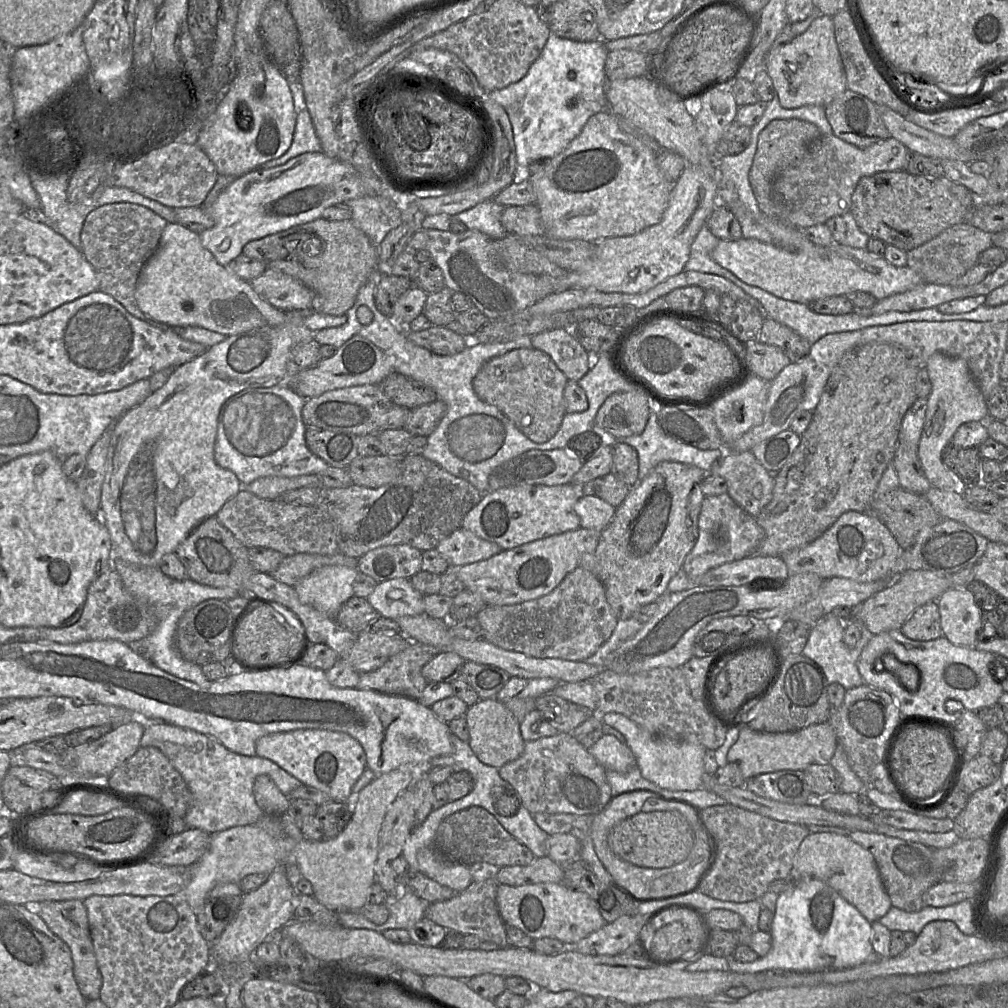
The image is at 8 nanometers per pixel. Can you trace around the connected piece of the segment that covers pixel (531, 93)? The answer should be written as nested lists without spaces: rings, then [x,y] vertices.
[[[551,32],[541,55],[524,78],[503,89],[486,93],[505,109],[513,128],[517,157],[515,183],[532,176],[528,169],[532,162],[552,159],[560,154],[593,115],[609,110],[605,74],[608,53],[602,38],[580,42]]]

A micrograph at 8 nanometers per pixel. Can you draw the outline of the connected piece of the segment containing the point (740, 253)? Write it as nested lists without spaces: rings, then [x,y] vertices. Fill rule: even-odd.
[[[756,239],[720,240],[712,258],[743,282],[789,301],[809,304],[819,299],[863,291],[878,301],[903,293],[922,284],[921,277],[910,267],[896,267],[884,257],[866,249],[833,242],[817,251],[790,252],[774,243]]]

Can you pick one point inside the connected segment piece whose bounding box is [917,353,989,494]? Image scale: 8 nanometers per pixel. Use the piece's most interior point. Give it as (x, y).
(955, 398)

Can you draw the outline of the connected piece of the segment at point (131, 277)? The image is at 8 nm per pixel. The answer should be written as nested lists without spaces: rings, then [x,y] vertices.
[[[128,202],[99,206],[87,214],[81,230],[81,251],[95,270],[99,291],[111,295],[133,316],[160,328],[170,328],[145,315],[135,298],[140,272],[158,247],[167,221],[150,209]]]

